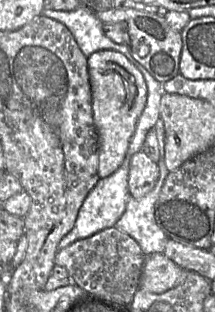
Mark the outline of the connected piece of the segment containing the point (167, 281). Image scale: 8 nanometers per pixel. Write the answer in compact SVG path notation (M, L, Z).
M163 252L145 256L144 266L139 279L139 288L155 294L164 293L177 285L183 271L188 270L180 268L176 263L167 258Z

